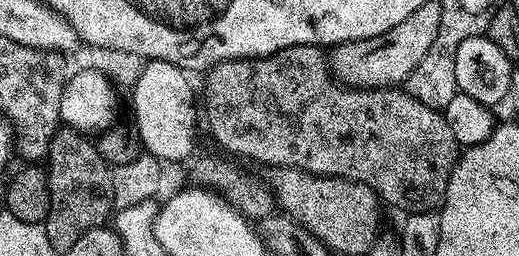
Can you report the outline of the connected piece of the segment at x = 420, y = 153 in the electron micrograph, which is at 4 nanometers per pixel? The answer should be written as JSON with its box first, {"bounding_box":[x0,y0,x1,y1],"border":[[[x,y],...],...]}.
{"bounding_box":[202,45,458,214],"border":[[[295,45],[286,47],[277,53],[268,53],[264,57],[232,57],[229,61],[223,61],[213,65],[207,70],[204,81],[204,107],[202,103],[202,117],[208,120],[208,129],[212,137],[221,145],[225,154],[236,159],[249,157],[260,165],[272,165],[281,169],[299,169],[301,173],[313,173],[319,177],[341,177],[344,181],[357,181],[366,187],[370,187],[379,195],[385,206],[393,205],[396,209],[405,209],[405,214],[426,213],[439,210],[444,204],[446,187],[450,183],[450,175],[456,166],[458,146],[454,134],[447,125],[443,112],[438,109],[426,107],[426,103],[418,103],[400,87],[389,87],[387,89],[363,89],[353,88],[341,83],[334,76],[333,66],[323,48],[319,45]]]}

